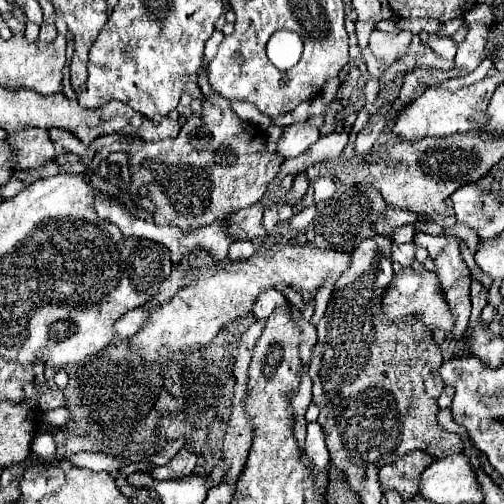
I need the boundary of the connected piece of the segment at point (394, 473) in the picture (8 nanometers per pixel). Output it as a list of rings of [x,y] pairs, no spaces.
[[[421,450],[401,456],[397,462],[387,464],[379,470],[381,488],[397,490],[403,500],[413,498],[419,492],[421,474],[427,466],[431,466],[431,462],[433,462],[433,458]]]

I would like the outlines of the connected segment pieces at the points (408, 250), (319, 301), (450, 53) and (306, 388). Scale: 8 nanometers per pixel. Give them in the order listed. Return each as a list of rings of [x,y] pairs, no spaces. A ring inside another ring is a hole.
[[[391,244],[391,256],[393,262],[399,262],[403,268],[409,268],[411,262],[415,260],[415,244]]]
[[[330,285],[321,287],[315,296],[315,316],[313,316],[313,324],[319,322],[319,318],[323,316],[325,308],[327,308],[329,300],[331,299],[332,287]]]
[[[429,36],[427,38],[427,44],[429,48],[441,56],[441,58],[449,58],[453,60],[455,58],[455,52],[457,52],[457,42],[453,38],[435,38],[435,36]]]
[[[303,366],[303,380],[301,380],[301,386],[299,386],[299,392],[293,396],[291,404],[295,408],[295,418],[297,416],[303,416],[305,414],[305,408],[309,406],[311,402],[311,378],[307,374],[307,366]]]

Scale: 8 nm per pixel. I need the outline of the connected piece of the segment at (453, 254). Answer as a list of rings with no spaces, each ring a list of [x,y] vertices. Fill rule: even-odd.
[[[457,240],[449,242],[433,262],[435,262],[435,268],[437,268],[435,272],[437,272],[439,280],[441,280],[443,290],[453,286],[459,280],[459,276],[467,270],[467,266],[465,266],[465,262],[461,258],[461,252],[459,252]]]

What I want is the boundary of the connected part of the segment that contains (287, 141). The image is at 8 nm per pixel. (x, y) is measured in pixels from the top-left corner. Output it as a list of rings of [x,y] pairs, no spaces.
[[[295,122],[287,128],[283,128],[283,136],[279,138],[277,152],[285,158],[295,158],[305,154],[319,138],[317,126],[311,126],[309,122]]]

